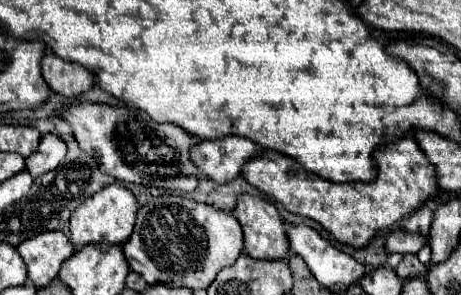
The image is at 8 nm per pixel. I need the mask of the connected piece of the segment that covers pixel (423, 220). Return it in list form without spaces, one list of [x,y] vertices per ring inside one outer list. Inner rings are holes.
[[[421,207],[415,211],[415,215],[405,219],[405,229],[407,231],[419,231],[421,235],[427,235],[431,229],[431,221],[433,221],[433,211],[429,207]]]

